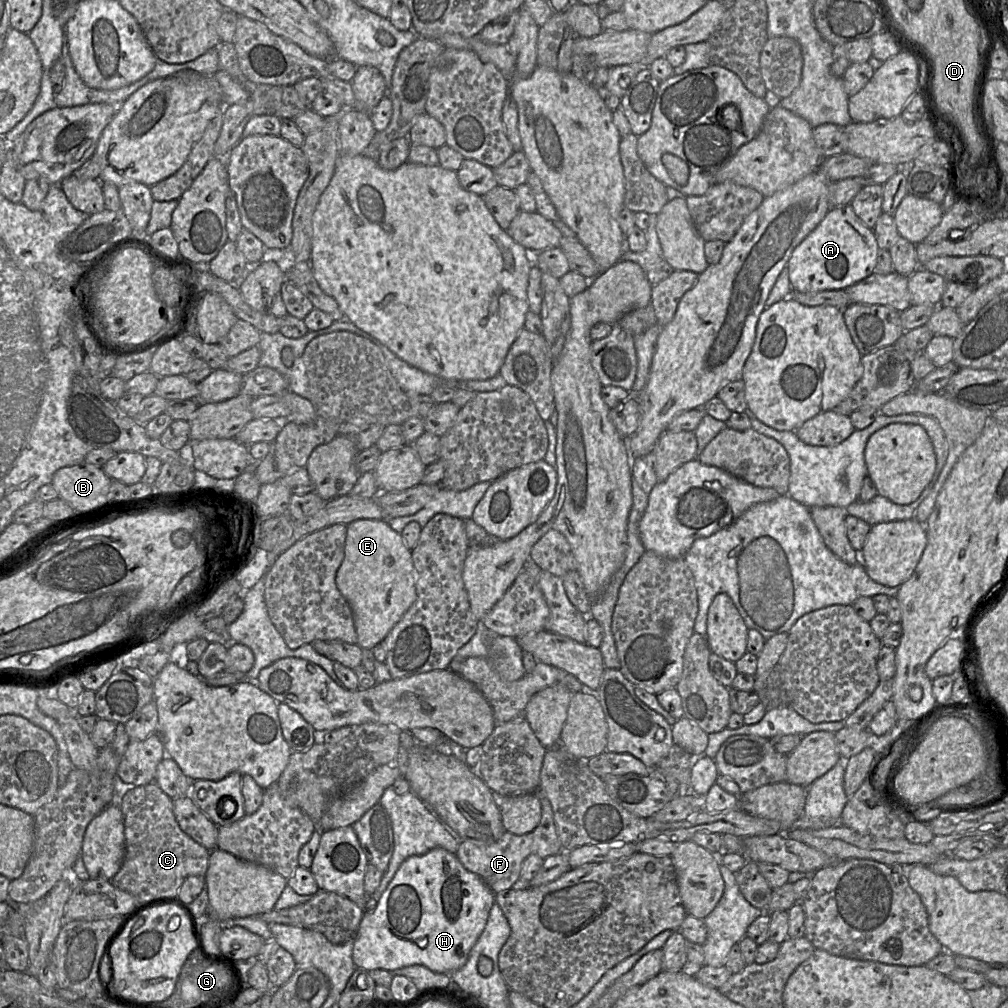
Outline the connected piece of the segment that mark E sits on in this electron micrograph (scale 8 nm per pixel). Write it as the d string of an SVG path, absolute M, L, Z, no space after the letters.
M359 519L347 524L345 556L335 581L352 609L357 644L363 649L382 642L417 597L411 550L387 520Z

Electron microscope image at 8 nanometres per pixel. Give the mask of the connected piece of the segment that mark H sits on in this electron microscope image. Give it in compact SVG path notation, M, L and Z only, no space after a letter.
M434 848L422 855L408 857L400 865L374 911L364 911L353 945L352 960L366 971L383 969L389 972L422 965L433 972L451 974L466 963L469 953L483 932L495 893L476 874L466 870L456 854Z

